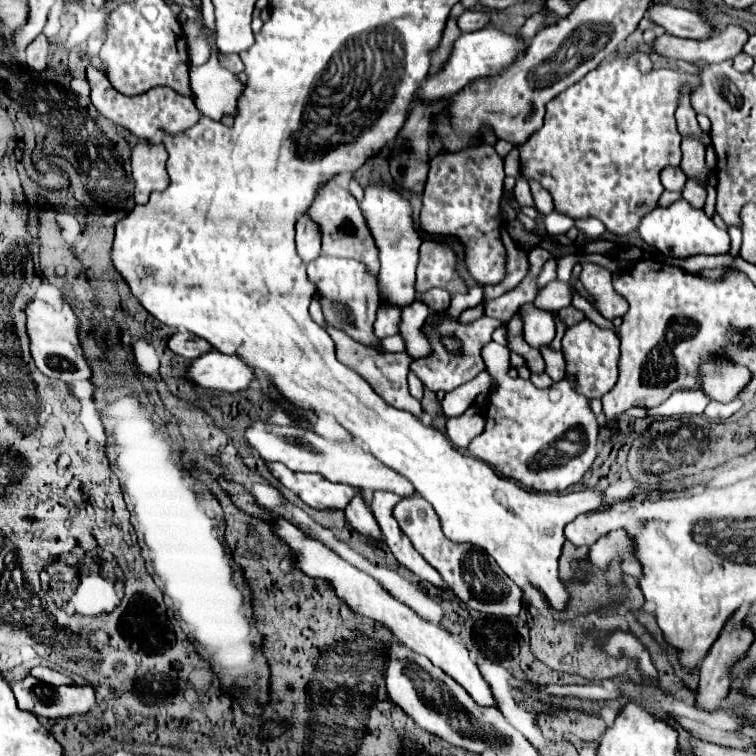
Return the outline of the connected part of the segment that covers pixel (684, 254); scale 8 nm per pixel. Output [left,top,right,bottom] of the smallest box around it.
[639,198,731,258]

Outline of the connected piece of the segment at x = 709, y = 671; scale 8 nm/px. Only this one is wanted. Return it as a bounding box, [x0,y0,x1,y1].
[697,616,753,710]

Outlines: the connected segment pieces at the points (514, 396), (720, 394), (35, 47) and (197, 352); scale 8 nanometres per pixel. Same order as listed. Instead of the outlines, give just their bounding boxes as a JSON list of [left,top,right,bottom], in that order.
[[467,342,599,492],[701,360,751,402],[27,34,49,72],[169,332,213,360]]

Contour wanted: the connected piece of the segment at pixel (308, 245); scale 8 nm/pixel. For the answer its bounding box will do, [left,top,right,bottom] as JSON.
[297,214,321,262]

